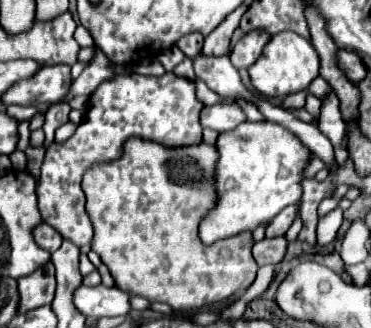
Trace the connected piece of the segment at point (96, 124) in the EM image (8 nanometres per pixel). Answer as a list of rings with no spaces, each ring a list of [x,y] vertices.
[[[123,74],[103,82],[91,94],[85,120],[79,124],[75,134],[63,144],[53,142],[45,154],[37,186],[43,222],[51,224],[63,238],[77,246],[91,244],[93,226],[85,209],[86,196],[81,190],[83,172],[95,162],[115,160],[123,152],[123,142],[129,136],[141,136],[167,146],[199,144],[201,108],[203,104],[195,96],[195,84],[191,80],[177,78],[175,74],[163,74],[161,78]]]

